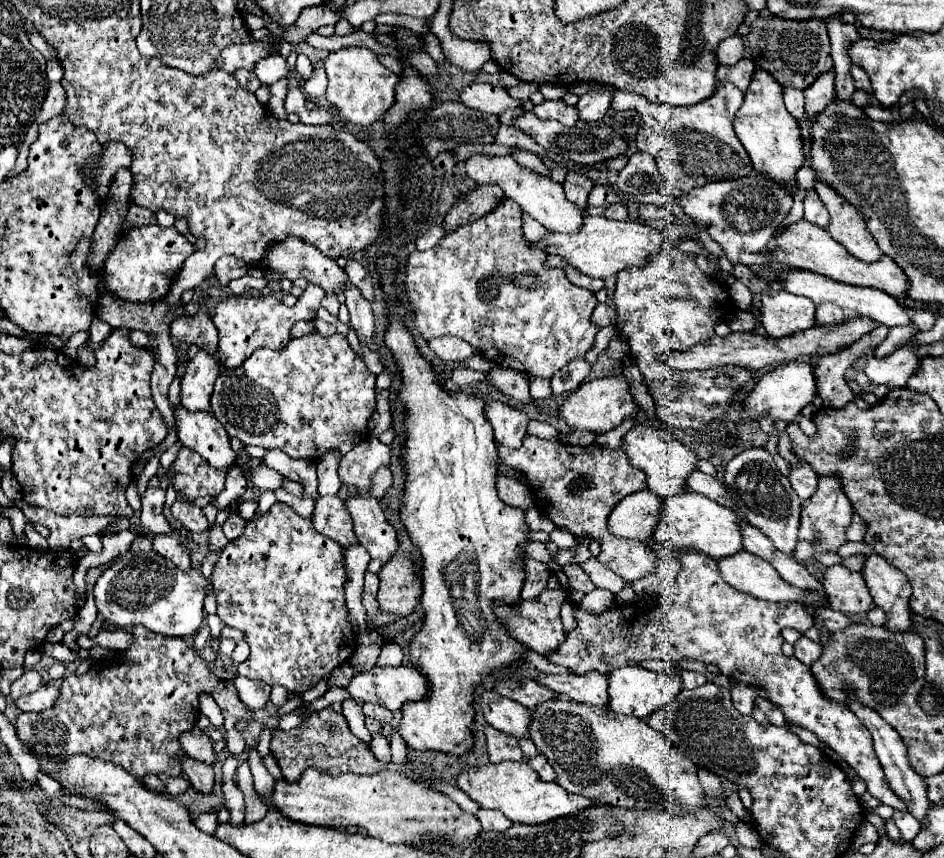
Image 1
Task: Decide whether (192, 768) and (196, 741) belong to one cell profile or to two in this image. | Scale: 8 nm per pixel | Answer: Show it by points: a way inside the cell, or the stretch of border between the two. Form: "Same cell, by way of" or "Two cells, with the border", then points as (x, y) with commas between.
Two cells, with the border (185, 755), (188, 755), (190, 758), (193, 758), (194, 760), (199, 760), (199, 763), (204, 763), (207, 764), (209, 767), (212, 767)

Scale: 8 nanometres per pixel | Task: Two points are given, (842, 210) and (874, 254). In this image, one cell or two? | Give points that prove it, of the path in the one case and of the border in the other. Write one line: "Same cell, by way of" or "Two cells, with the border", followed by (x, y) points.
Same cell, by way of (858, 233)

